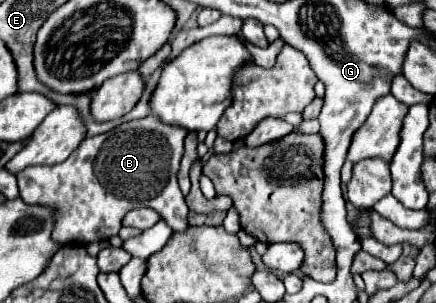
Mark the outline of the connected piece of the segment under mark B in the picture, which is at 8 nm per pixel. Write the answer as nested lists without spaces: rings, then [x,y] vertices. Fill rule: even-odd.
[[[155,115],[121,123],[109,133],[87,137],[79,145],[79,149],[59,165],[49,165],[49,167],[39,165],[19,171],[17,181],[19,181],[21,199],[29,205],[47,205],[55,209],[55,229],[53,229],[55,241],[73,241],[87,245],[93,241],[111,239],[119,233],[125,213],[137,209],[139,205],[155,209],[173,227],[173,231],[183,231],[187,229],[187,203],[177,185],[177,171],[179,171],[179,161],[183,157],[183,141],[187,133],[189,133],[187,129],[177,125],[171,127],[159,121],[159,117]]]

